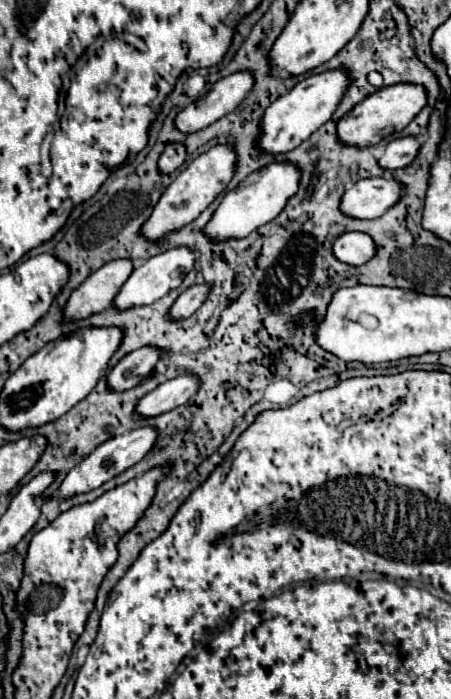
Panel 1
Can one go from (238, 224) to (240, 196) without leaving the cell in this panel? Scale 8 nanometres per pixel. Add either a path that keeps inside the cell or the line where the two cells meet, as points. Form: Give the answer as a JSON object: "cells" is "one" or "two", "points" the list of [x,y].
{"cells":"one","points":[[240,210]]}

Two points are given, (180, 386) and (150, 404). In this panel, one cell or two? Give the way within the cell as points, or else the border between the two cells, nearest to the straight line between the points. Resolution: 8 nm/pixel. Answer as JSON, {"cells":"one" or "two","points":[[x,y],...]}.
{"cells":"one","points":[[165,393]]}

